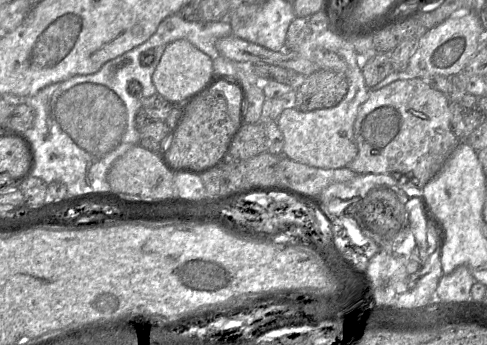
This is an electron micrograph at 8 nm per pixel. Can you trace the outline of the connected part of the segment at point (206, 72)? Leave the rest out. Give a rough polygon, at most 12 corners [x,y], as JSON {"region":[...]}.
{"region":[[187,40],[169,43],[152,81],[173,104],[212,78],[212,59]]}

